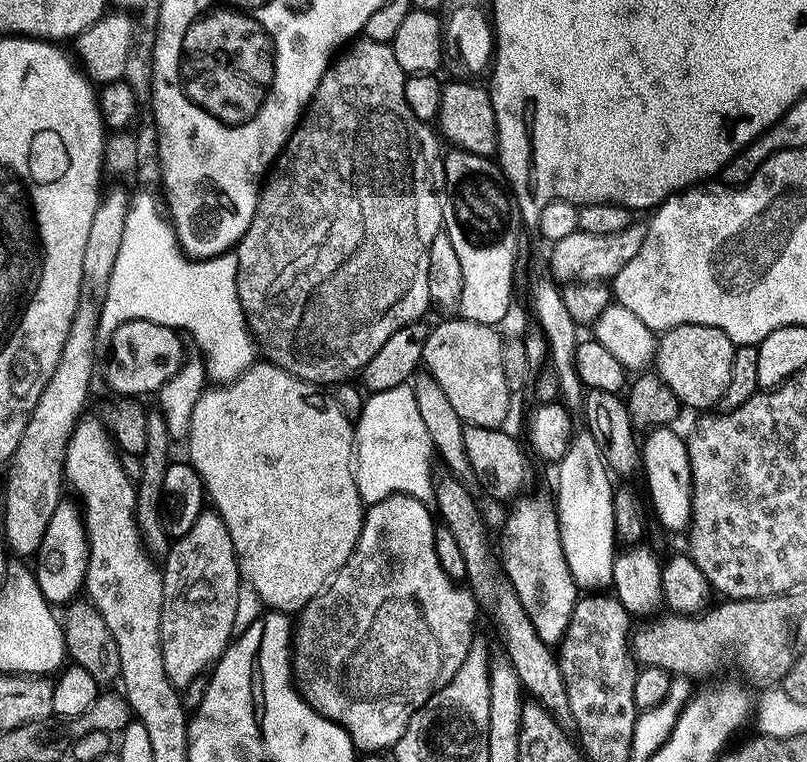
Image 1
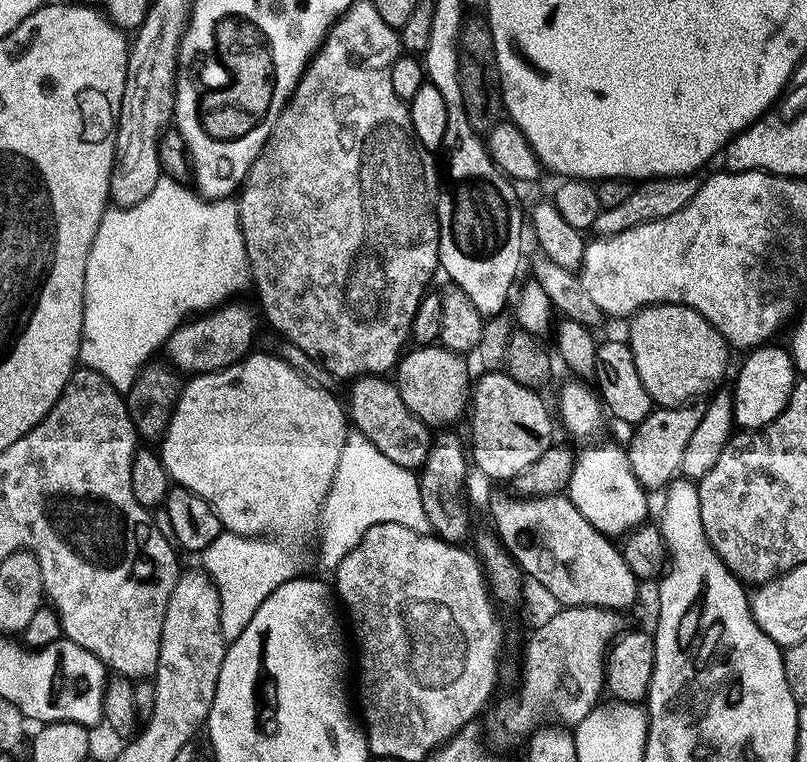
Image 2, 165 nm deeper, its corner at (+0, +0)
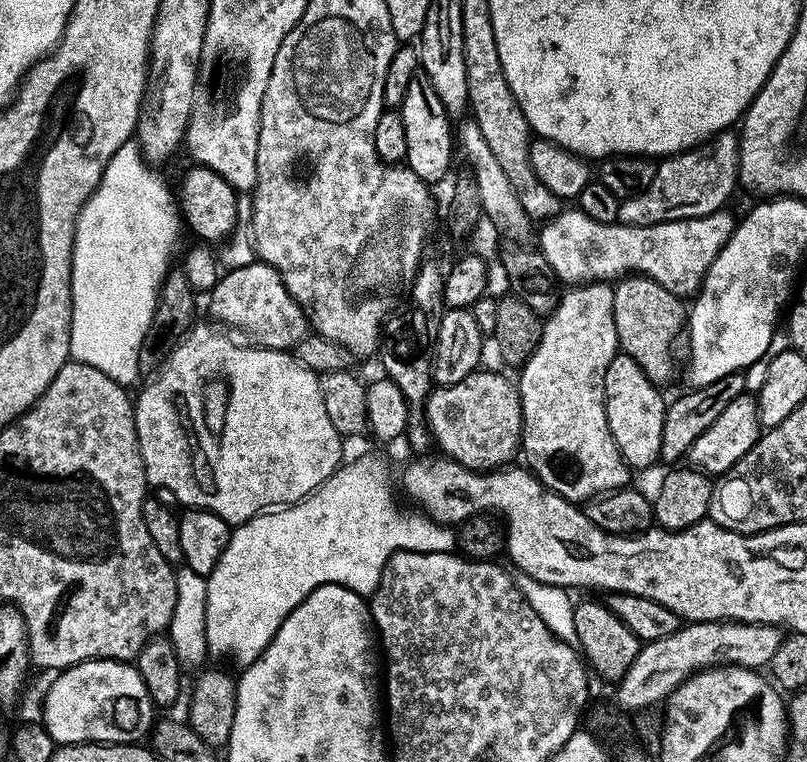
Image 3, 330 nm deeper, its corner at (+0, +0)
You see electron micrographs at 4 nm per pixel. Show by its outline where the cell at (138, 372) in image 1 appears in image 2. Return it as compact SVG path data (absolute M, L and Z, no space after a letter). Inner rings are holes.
M225 302L174 329L166 341L167 363L180 374L199 374L228 368L249 355L253 351L252 339L256 336L257 313L236 303L240 302Z

